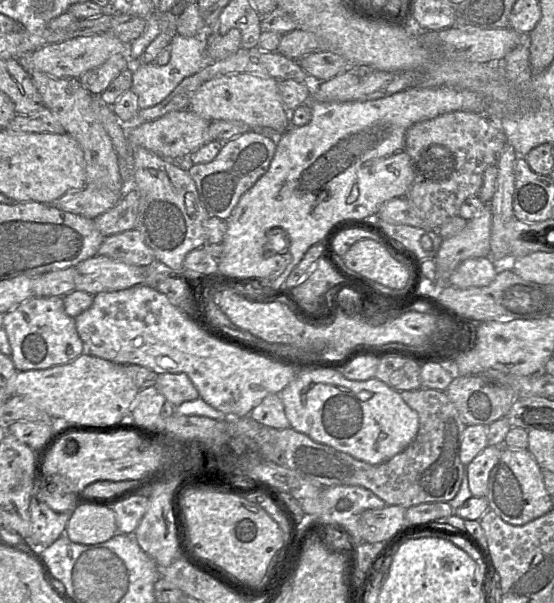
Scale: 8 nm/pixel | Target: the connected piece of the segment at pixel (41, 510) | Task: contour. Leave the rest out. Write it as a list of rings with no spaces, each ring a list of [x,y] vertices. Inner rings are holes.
[[[32,497],[30,500],[30,537],[25,539],[31,548],[48,547],[65,533],[73,512],[57,512]]]

